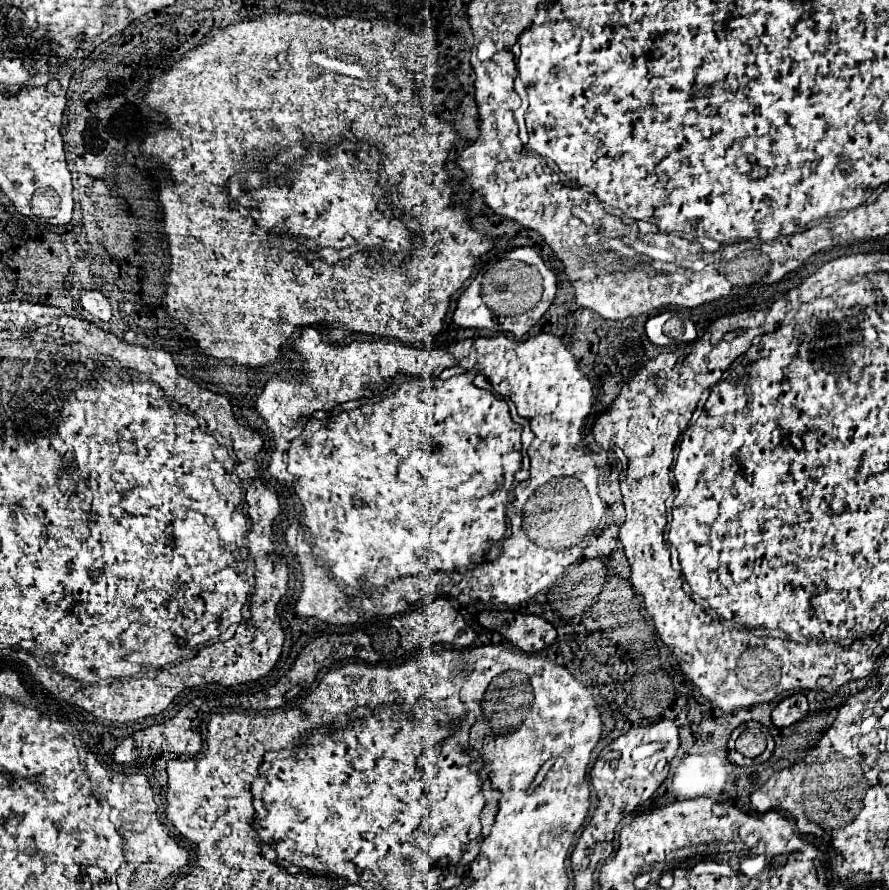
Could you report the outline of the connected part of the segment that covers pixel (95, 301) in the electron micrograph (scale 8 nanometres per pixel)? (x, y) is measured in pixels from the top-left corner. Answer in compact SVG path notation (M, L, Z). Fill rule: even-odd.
M87 290L81 292L79 298L80 307L87 313L89 319L93 319L99 328L107 330L109 320L113 318L113 306L105 293L99 290Z

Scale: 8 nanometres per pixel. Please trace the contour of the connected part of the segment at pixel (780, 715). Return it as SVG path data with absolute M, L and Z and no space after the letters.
M793 694L785 700L781 700L773 710L773 724L777 728L787 728L801 720L807 714L807 698L805 694Z

